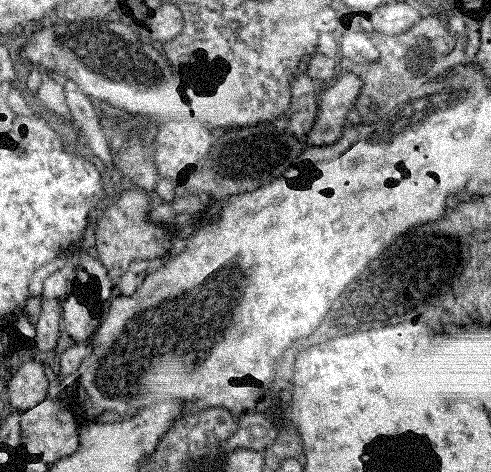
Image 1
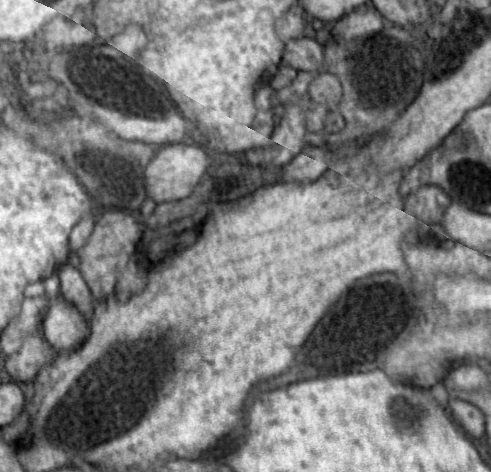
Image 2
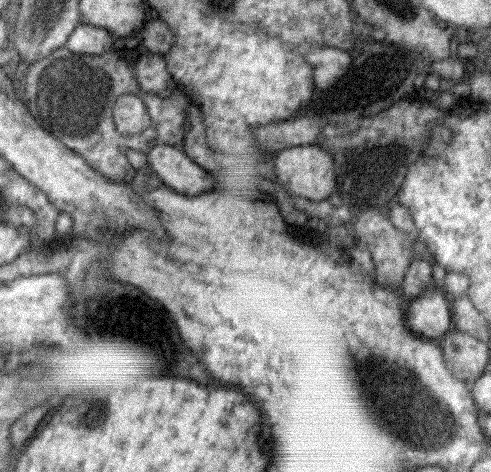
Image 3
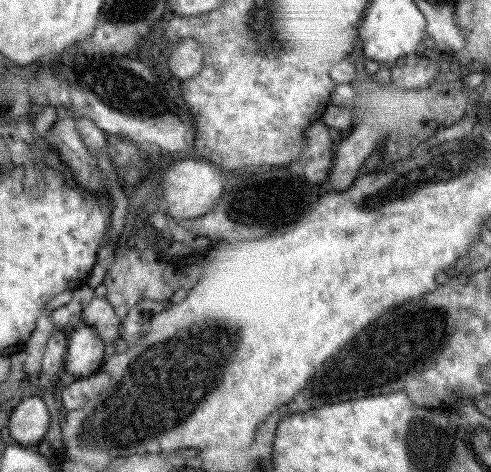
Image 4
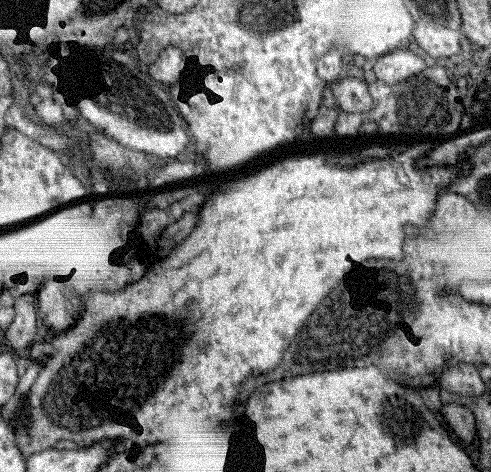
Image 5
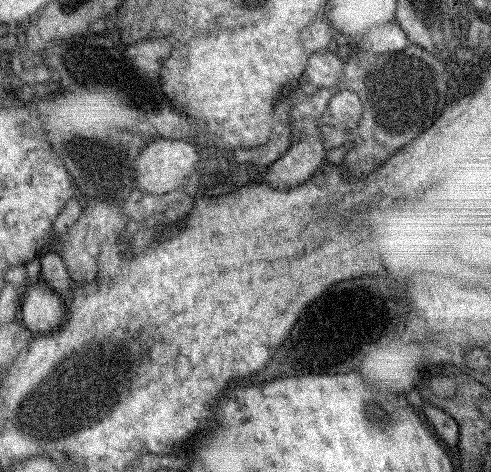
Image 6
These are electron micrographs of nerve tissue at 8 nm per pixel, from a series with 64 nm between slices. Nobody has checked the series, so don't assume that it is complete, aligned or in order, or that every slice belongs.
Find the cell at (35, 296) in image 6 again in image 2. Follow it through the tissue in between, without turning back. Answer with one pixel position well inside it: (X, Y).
(64, 327)

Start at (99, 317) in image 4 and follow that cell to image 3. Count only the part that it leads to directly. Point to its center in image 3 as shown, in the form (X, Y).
(418, 274)

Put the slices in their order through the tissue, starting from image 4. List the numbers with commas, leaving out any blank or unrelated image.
4, 1, 5, 2, 6, 3

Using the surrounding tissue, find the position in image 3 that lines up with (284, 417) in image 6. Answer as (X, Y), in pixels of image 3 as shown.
(185, 421)

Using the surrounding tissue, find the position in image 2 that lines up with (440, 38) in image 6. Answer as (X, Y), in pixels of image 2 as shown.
(417, 16)

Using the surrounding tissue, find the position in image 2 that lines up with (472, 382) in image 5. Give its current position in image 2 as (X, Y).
(478, 381)

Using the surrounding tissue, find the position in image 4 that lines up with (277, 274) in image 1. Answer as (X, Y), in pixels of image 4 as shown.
(262, 339)

